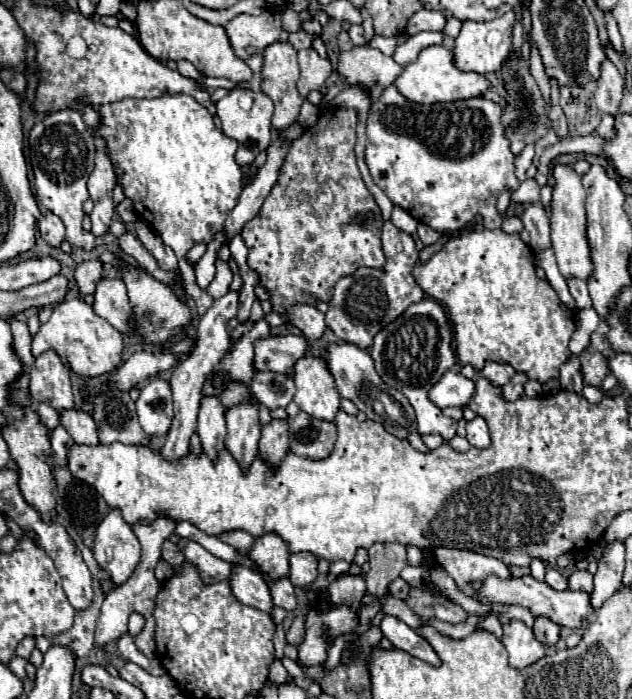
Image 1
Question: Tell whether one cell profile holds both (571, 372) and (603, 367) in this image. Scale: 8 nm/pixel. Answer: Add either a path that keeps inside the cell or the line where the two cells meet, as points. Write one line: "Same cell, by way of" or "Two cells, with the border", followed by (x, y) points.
Two cells, with the border (579, 357), (582, 366), (582, 377), (584, 385)

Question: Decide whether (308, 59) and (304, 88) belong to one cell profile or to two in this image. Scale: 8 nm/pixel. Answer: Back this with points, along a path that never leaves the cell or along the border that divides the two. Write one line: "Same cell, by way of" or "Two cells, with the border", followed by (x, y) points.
Same cell, by way of (309, 73)

